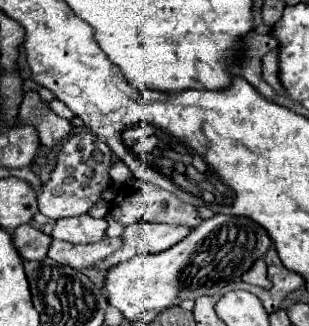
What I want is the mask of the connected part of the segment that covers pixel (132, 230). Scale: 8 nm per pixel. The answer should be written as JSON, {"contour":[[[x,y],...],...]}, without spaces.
{"contour":[[[136,222],[124,228],[122,234],[122,248],[112,252],[108,260],[100,260],[100,264],[94,264],[96,270],[104,272],[114,268],[116,264],[122,264],[136,254],[154,254],[168,250],[172,244],[180,242],[190,228],[186,226],[168,226],[168,224],[146,224],[146,222]]]}

